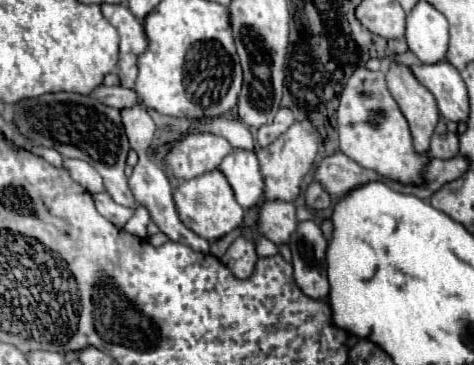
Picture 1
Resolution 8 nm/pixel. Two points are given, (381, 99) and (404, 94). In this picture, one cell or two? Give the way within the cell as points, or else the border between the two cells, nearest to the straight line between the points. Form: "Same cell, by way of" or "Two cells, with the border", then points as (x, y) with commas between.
Two cells, with the border (385, 71), (388, 89), (410, 126), (412, 143), (416, 153), (420, 155), (429, 154)

